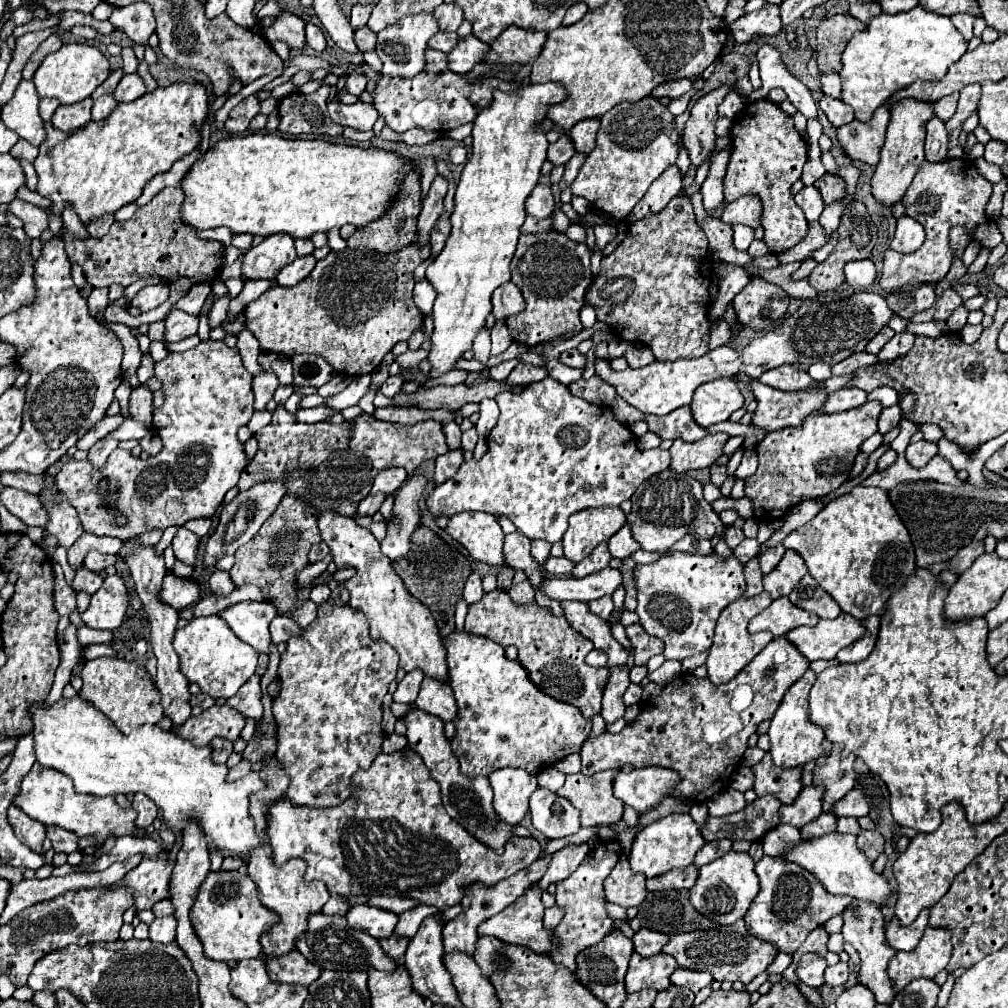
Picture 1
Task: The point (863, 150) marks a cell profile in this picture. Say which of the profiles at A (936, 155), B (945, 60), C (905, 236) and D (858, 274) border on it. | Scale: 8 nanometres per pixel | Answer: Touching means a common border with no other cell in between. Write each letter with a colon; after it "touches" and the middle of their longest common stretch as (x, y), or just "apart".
A: apart
B: touches (872, 114)
C: apart
D: apart

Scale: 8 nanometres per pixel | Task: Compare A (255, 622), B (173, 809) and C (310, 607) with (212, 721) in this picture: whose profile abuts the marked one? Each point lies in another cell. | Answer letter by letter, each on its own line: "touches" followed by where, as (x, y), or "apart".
A: apart
B: touches (187, 739)
C: apart

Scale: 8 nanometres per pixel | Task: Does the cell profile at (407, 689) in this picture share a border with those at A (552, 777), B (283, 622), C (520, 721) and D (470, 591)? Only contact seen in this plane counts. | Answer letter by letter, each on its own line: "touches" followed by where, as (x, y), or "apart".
A: apart
B: apart
C: apart
D: apart

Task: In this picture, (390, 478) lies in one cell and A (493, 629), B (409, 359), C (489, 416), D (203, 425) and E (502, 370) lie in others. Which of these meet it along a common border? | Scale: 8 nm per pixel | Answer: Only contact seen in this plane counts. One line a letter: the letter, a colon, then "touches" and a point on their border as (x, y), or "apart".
A: apart
B: apart
C: apart
D: apart
E: apart

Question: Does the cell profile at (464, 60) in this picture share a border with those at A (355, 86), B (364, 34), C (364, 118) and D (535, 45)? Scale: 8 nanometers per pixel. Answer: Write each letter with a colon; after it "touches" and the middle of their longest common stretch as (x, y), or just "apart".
A: apart
B: apart
C: apart
D: touches (486, 53)

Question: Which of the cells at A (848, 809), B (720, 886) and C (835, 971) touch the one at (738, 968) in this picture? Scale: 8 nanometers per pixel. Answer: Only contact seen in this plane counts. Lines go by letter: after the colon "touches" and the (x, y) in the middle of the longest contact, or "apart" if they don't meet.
A: apart
B: touches (729, 923)
C: apart

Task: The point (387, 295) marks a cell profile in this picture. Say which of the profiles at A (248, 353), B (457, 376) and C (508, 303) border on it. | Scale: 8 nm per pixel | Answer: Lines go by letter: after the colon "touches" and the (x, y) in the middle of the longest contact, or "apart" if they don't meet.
A: touches (254, 337)
B: apart
C: apart

